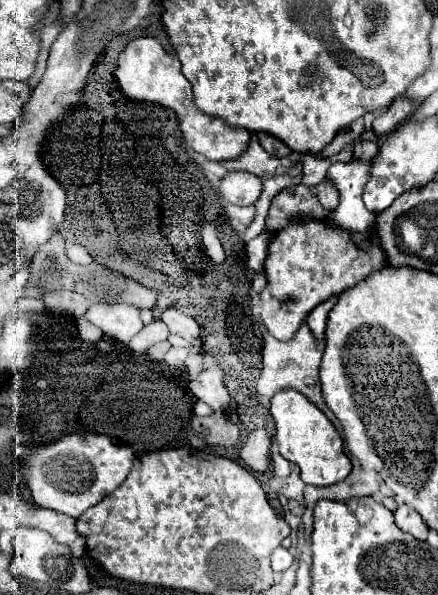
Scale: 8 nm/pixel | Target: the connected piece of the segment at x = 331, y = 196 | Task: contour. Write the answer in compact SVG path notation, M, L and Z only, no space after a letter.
M323 179L315 187L315 193L317 193L317 197L319 197L319 201L321 201L323 207L327 207L331 211L337 207L337 203L339 203L339 191L335 189L335 185L329 179Z

